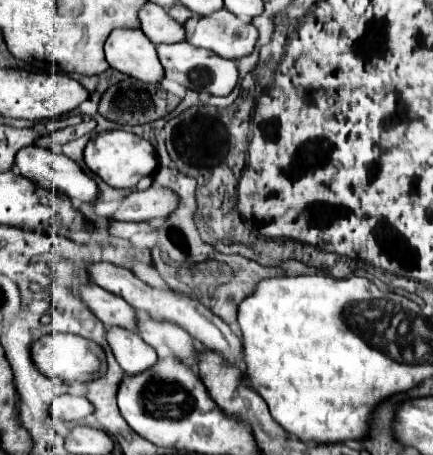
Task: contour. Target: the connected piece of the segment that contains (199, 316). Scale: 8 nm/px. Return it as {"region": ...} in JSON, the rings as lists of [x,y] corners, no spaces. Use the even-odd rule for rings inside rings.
{"region":[[[108,261],[90,263],[88,265],[88,279],[90,279],[90,283],[122,297],[136,311],[144,311],[148,315],[154,315],[154,319],[166,319],[170,323],[178,323],[182,329],[186,329],[202,345],[212,347],[212,351],[218,351],[220,355],[224,355],[228,359],[228,363],[242,365],[242,343],[240,343],[240,339],[230,331],[230,327],[222,319],[216,319],[216,315],[208,307],[204,307],[202,303],[198,303],[190,295],[186,295],[182,291],[174,291],[174,289],[152,287],[152,285],[140,281],[132,271],[118,267],[118,265],[112,265]]]}

